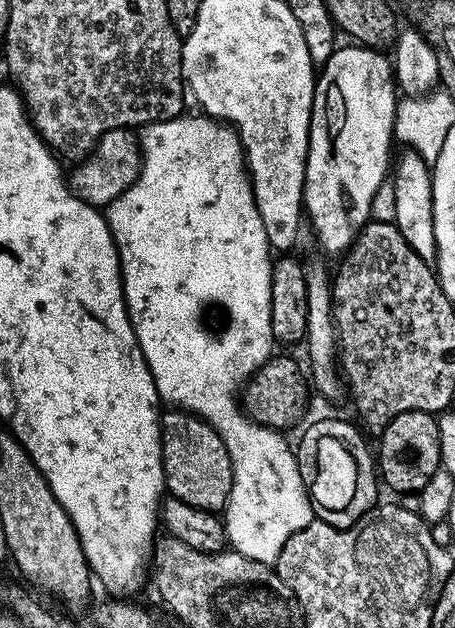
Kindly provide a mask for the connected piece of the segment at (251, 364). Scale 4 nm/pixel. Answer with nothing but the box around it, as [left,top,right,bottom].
[105,114,315,565]

